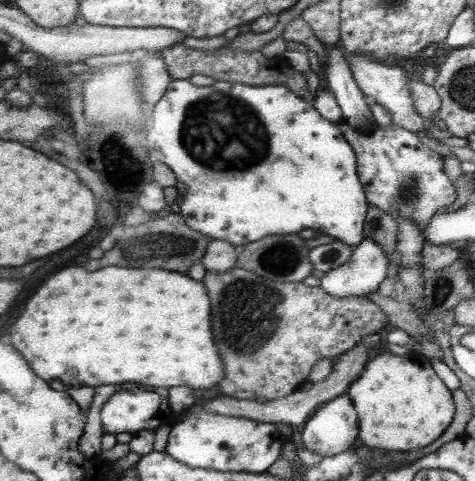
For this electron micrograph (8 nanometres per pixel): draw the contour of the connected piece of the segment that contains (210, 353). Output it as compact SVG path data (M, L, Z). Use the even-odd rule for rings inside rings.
M82 266L68 268L56 276L52 276L40 290L30 298L30 304L26 306L26 312L20 316L20 320L14 324L14 344L28 356L28 362L32 369L40 370L39 376L49 383L52 380L60 380L68 388L71 387L97 387L104 384L124 384L128 382L142 382L153 387L166 386L190 386L196 391L210 390L222 380L222 358L218 354L218 346L212 342L212 308L206 294L206 288L202 282L194 280L192 276L184 276L180 272L168 272L162 268L150 268L150 270L134 270L134 268L104 268L98 272L88 272Z

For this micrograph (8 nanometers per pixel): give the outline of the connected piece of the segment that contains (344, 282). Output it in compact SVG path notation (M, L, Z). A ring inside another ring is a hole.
M364 236L350 254L348 262L326 272L320 288L336 297L364 297L378 290L388 275L390 259L372 237Z

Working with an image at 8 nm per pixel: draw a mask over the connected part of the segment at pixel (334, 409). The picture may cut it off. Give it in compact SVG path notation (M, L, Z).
M346 393L319 407L303 428L304 448L323 457L336 455L358 442L358 418Z

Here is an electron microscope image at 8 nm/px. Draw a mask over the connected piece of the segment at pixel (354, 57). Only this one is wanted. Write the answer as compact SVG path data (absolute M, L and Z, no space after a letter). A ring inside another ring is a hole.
M364 53L349 54L348 62L350 62L350 70L352 70L358 88L390 112L393 124L406 128L410 132L424 130L424 120L422 116L418 116L418 112L412 104L412 96L410 96L410 88L408 88L408 74L404 69L379 63Z

